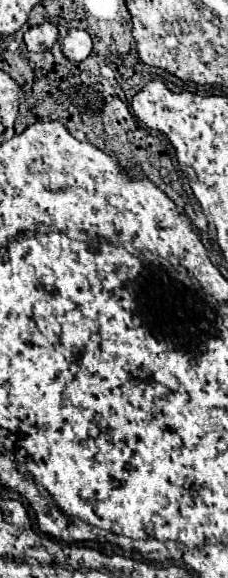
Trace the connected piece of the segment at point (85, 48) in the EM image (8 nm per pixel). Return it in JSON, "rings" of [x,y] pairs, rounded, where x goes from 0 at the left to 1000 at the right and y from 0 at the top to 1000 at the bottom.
{"rings":[[[303,50],[268,81],[276,81],[276,92],[294,102],[364,106],[399,95],[399,85],[408,85],[399,61],[382,54],[355,54],[355,50]]]}

